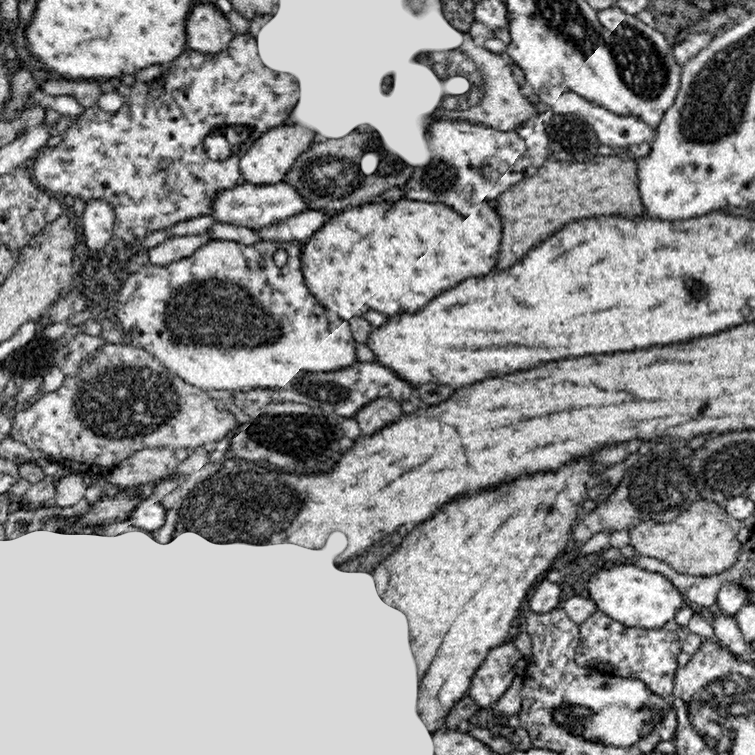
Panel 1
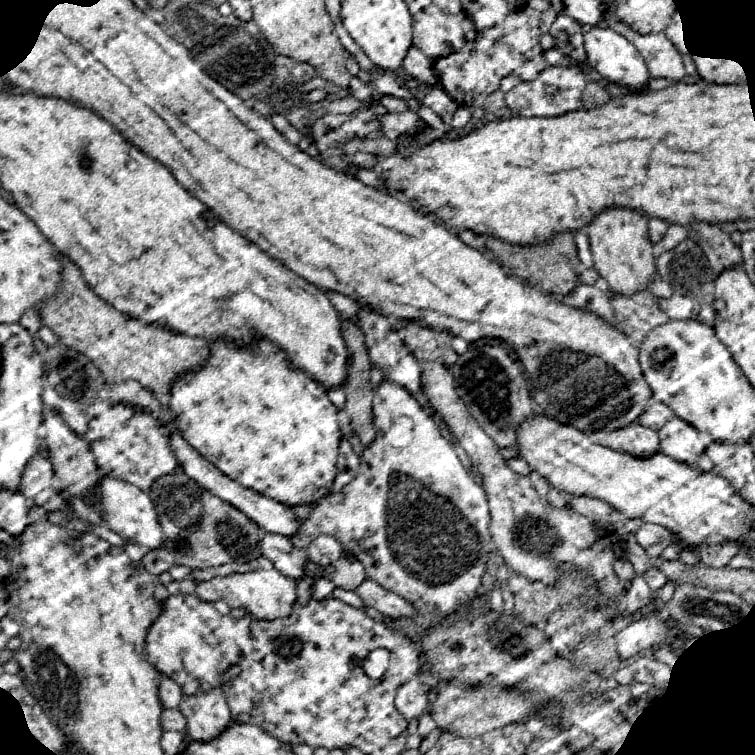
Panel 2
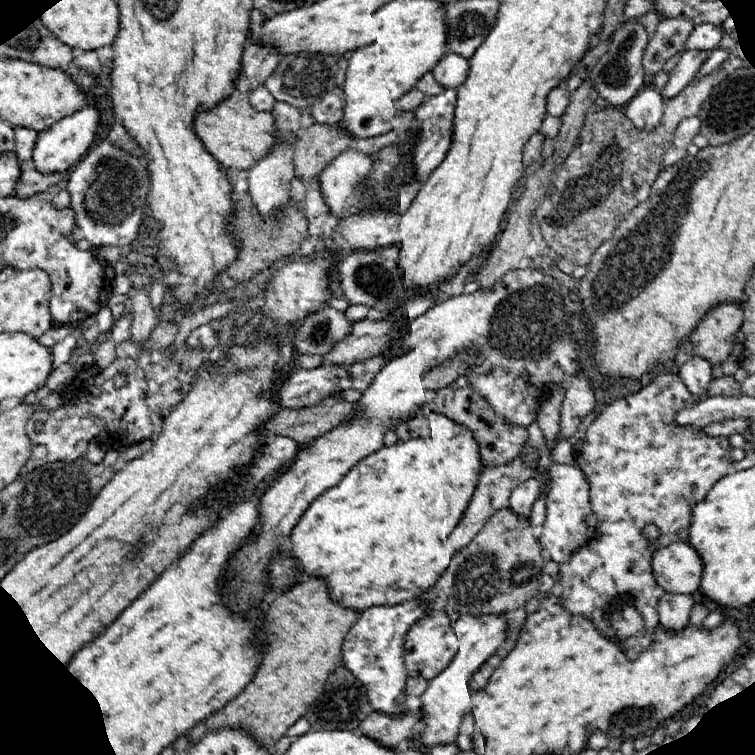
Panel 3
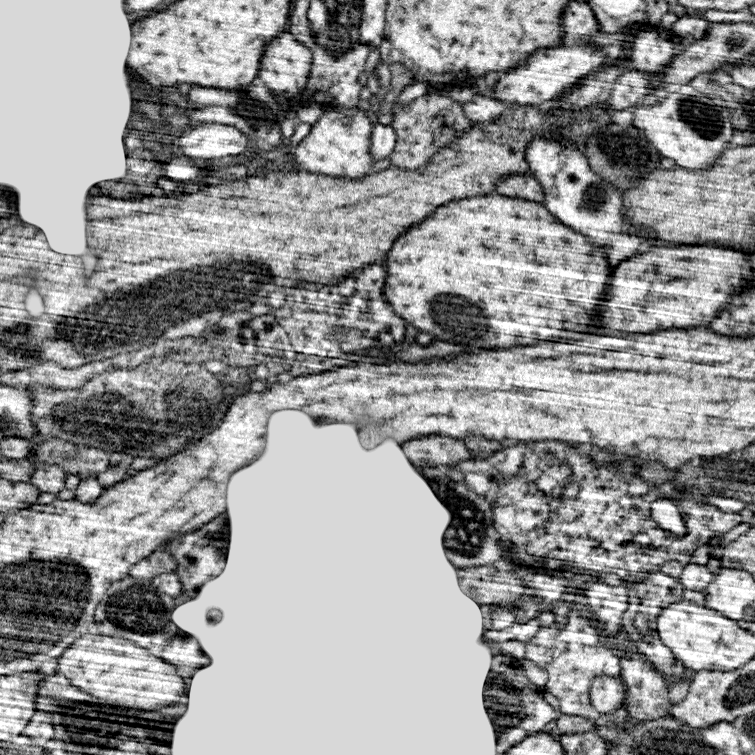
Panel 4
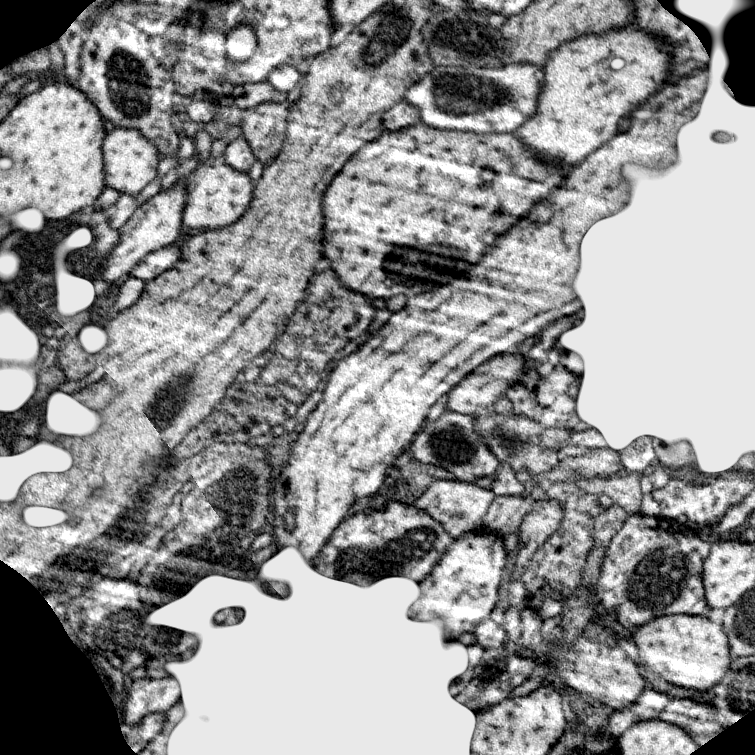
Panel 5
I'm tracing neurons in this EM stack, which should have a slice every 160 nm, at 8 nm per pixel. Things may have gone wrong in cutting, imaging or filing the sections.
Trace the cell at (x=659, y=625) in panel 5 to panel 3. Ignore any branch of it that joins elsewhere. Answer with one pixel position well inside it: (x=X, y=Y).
(x=20, y=93)

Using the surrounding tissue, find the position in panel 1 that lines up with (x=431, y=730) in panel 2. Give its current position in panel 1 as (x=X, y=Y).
(x=67, y=196)

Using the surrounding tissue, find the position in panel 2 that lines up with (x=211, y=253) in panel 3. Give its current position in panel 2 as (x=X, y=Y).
(x=500, y=198)

